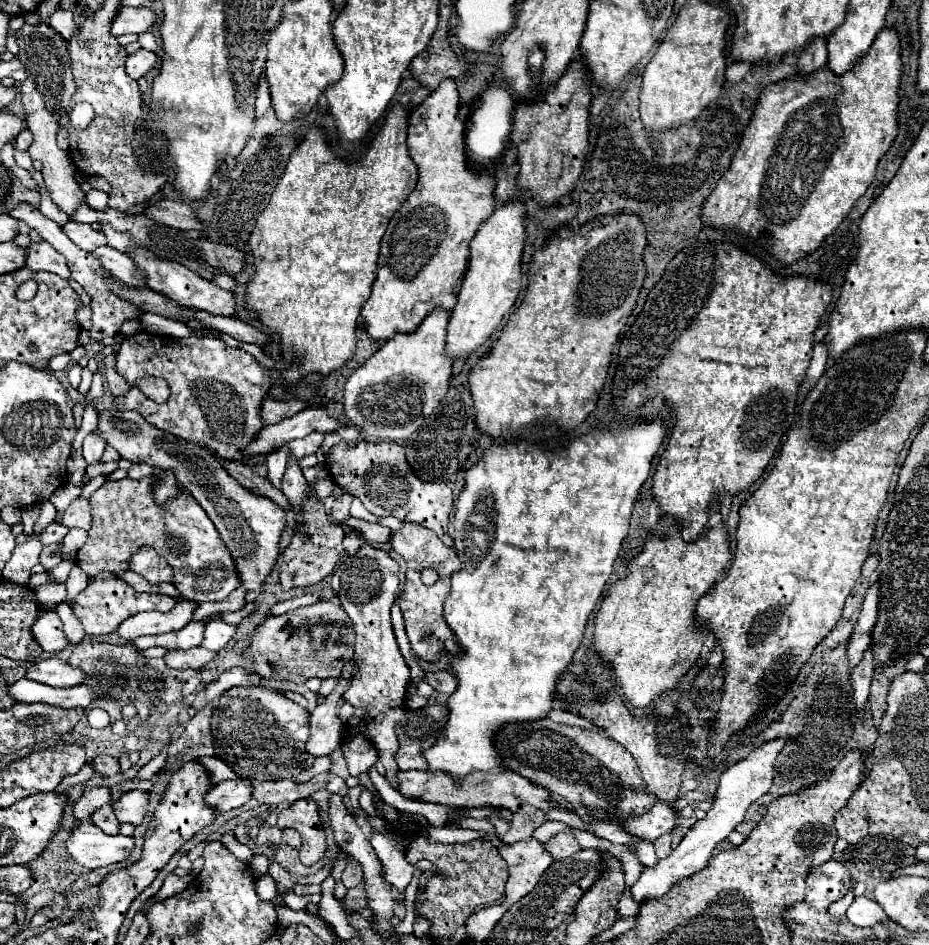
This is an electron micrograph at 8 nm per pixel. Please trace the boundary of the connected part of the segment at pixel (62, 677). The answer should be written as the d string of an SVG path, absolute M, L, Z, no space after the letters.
M48 658L48 660L40 660L36 666L28 668L26 678L34 680L34 682L48 684L48 686L68 688L68 686L82 684L86 674L80 668L70 666L60 658Z

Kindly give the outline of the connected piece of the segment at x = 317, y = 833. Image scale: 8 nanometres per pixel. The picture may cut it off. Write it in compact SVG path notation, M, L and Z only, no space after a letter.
M312 798L296 800L292 806L280 810L277 825L280 829L293 828L300 836L304 836L304 844L300 848L300 862L304 866L312 866L324 856L324 824L318 814L318 804Z

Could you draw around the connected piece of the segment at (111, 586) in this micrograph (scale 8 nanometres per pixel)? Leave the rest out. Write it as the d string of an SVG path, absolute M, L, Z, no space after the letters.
M98 574L96 578L90 578L88 588L84 592L80 592L76 596L76 606L74 606L74 614L78 616L78 620L84 624L84 630L88 636L106 636L118 630L118 626L138 614L138 612L146 612L146 610L158 610L158 612L169 612L176 606L176 600L164 594L140 594L136 592L132 586L128 586L124 580L112 576L112 574Z

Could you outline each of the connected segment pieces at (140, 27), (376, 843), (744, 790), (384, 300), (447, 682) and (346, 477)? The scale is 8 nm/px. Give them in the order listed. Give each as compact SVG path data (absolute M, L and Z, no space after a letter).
M122 8L112 22L112 34L142 34L156 22L156 14L150 8Z
M372 828L372 838L370 838L370 844L380 860L380 864L384 864L384 880L388 880L398 892L404 892L406 886L410 884L410 878L414 874L416 868L422 868L422 870L432 870L432 864L430 862L418 862L418 864L408 864L404 860L404 852L388 838L384 838L378 828Z
M776 738L776 740L764 742L762 746L754 748L744 760L732 764L730 768L726 768L720 774L718 792L716 792L712 810L706 814L706 818L698 820L686 832L684 840L678 844L678 848L672 850L672 854L666 860L660 860L654 868L644 868L640 880L632 886L632 896L634 896L636 902L644 902L644 900L650 900L650 898L660 898L672 886L676 886L676 882L682 882L684 878L688 878L688 876L706 868L716 844L726 840L730 836L730 832L744 820L744 814L746 814L748 806L770 790L770 786L774 782L774 774L776 774L776 756L780 754L780 750L784 748L786 742L788 742L788 738Z
M454 80L442 82L422 104L410 112L408 128L408 150L418 166L420 178L412 194L392 216L386 234L382 238L378 276L372 286L370 298L362 306L362 316L366 332L374 340L390 340L398 332L414 332L424 316L434 308L442 306L446 310L454 308L456 294L460 290L466 266L468 266L468 244L478 232L478 226L492 216L496 208L494 188L496 180L486 170L474 170L468 166L466 146L464 146L464 122L458 118L458 90Z
M430 672L430 674L426 674L426 678L434 686L434 690L442 692L442 694L452 694L458 688L456 676L450 672Z
M342 441L331 448L326 456L326 468L332 480L348 494L362 500L368 512L378 518L396 516L406 522L424 526L448 546L454 548L454 540L448 536L448 518L454 506L454 494L446 482L420 480L406 460L406 448L398 442Z

